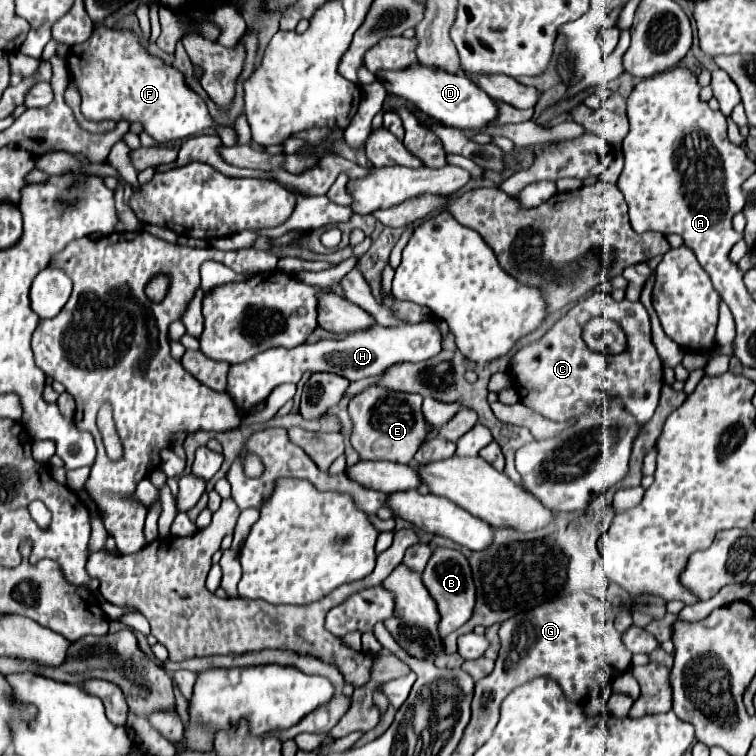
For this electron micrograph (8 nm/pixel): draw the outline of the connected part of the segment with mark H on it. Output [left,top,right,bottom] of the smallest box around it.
[228,323,442,413]

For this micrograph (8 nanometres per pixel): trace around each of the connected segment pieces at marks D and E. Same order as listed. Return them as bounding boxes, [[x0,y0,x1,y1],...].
[[376,63,498,129],[348,385,432,463]]

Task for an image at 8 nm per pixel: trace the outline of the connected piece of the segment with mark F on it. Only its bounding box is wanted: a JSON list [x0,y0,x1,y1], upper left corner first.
[66,25,238,147]

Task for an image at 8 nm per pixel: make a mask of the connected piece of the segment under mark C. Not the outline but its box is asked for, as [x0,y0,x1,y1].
[508,291,664,425]

